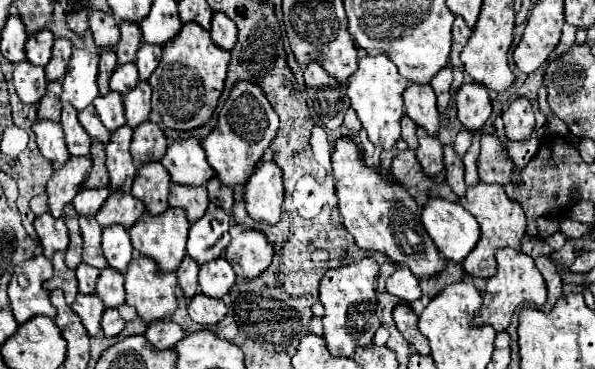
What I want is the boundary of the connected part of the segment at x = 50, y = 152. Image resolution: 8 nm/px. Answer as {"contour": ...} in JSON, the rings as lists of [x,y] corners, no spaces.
{"contour":[[[36,121],[36,125],[32,127],[34,135],[36,135],[36,143],[40,153],[54,163],[64,165],[70,159],[66,141],[64,141],[64,131],[62,125],[56,121]]]}

